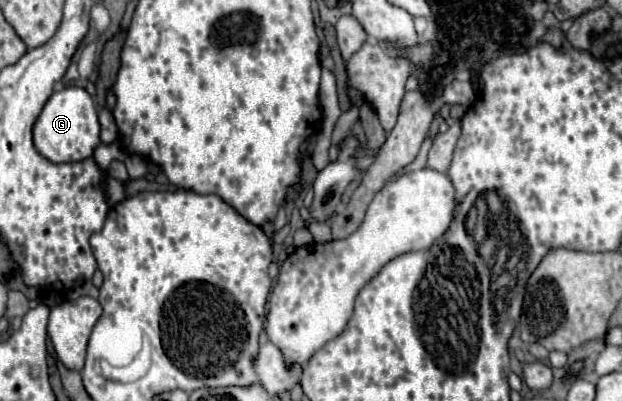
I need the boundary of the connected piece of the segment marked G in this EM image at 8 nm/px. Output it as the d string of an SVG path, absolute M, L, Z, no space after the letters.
M67 86L53 92L35 122L33 142L35 148L51 162L81 162L91 158L95 148L101 144L101 124L89 92L79 86Z

